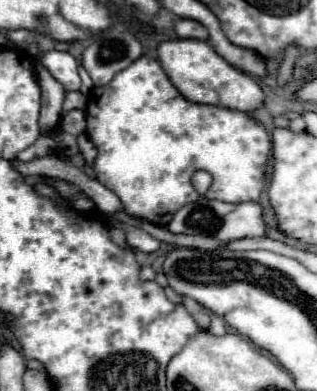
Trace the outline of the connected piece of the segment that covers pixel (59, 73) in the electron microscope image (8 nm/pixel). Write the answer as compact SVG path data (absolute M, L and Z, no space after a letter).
M51 50L39 56L41 62L49 68L49 72L65 86L65 90L79 90L81 88L81 76L77 72L79 64L69 52Z

